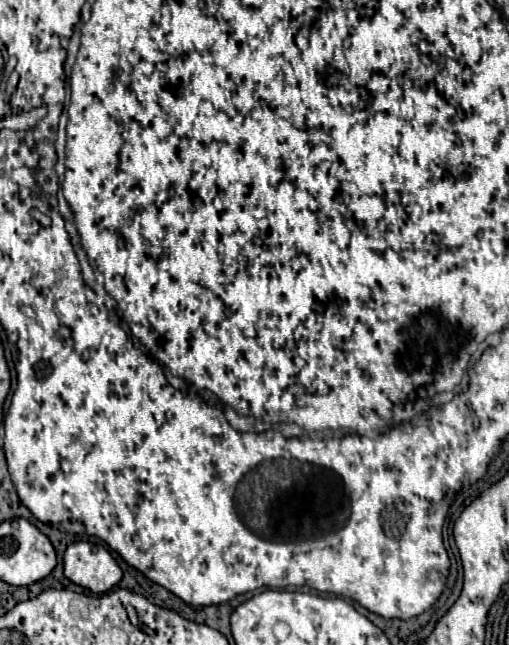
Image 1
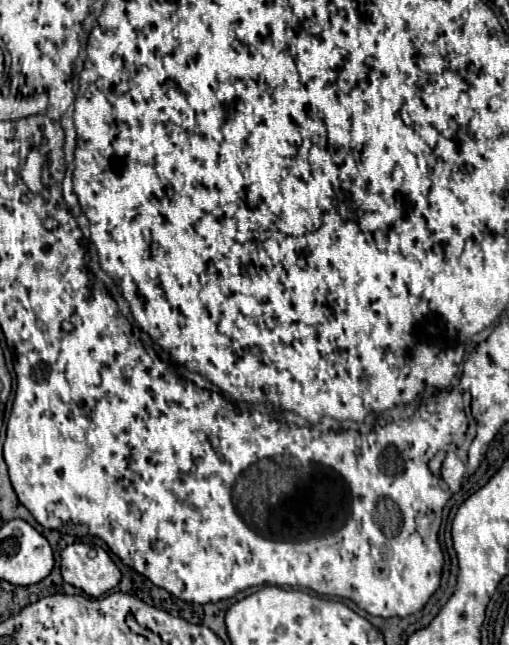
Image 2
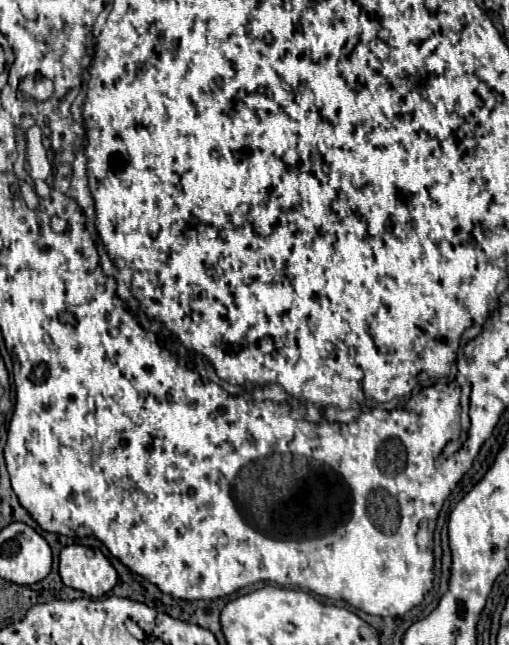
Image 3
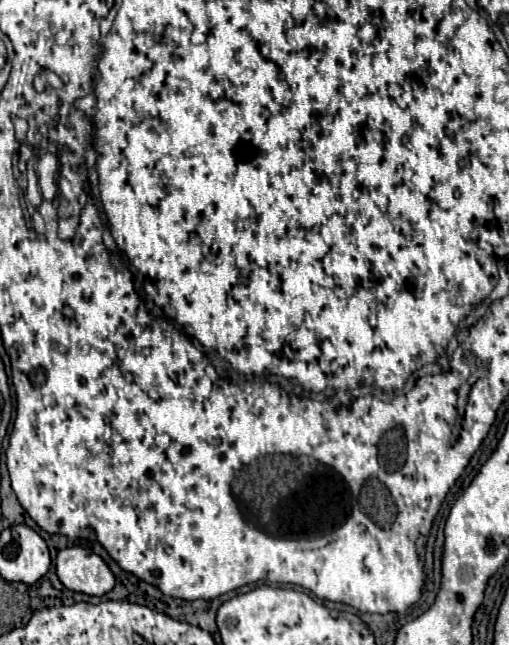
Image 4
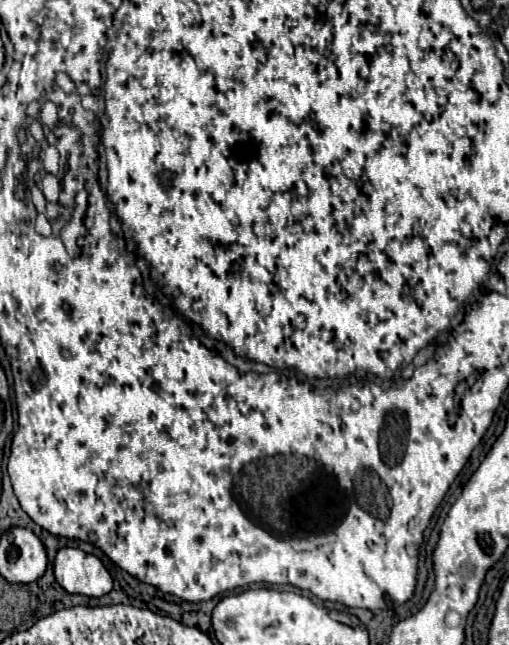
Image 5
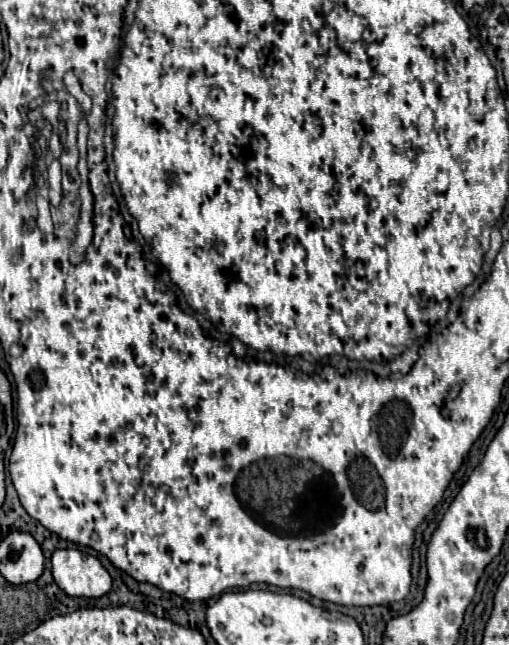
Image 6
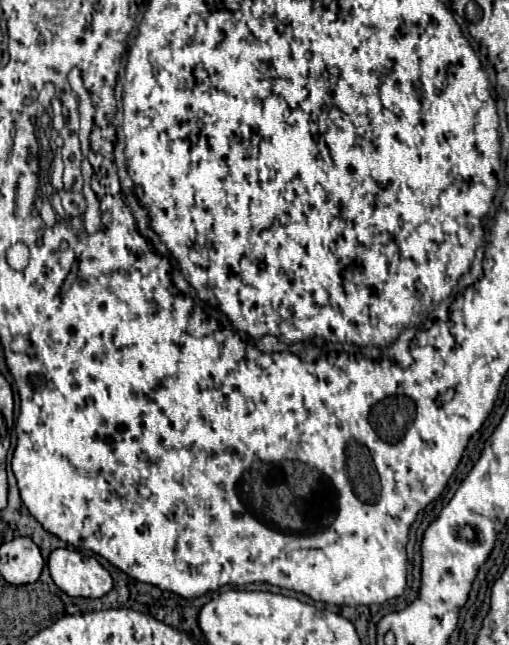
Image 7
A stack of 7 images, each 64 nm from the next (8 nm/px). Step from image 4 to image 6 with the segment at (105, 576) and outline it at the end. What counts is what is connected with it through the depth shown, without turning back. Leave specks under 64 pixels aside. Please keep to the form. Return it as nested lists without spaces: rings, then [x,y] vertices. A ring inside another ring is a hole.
[[[76,548],[52,554],[52,576],[68,596],[100,598],[112,588],[112,578],[100,560]]]

